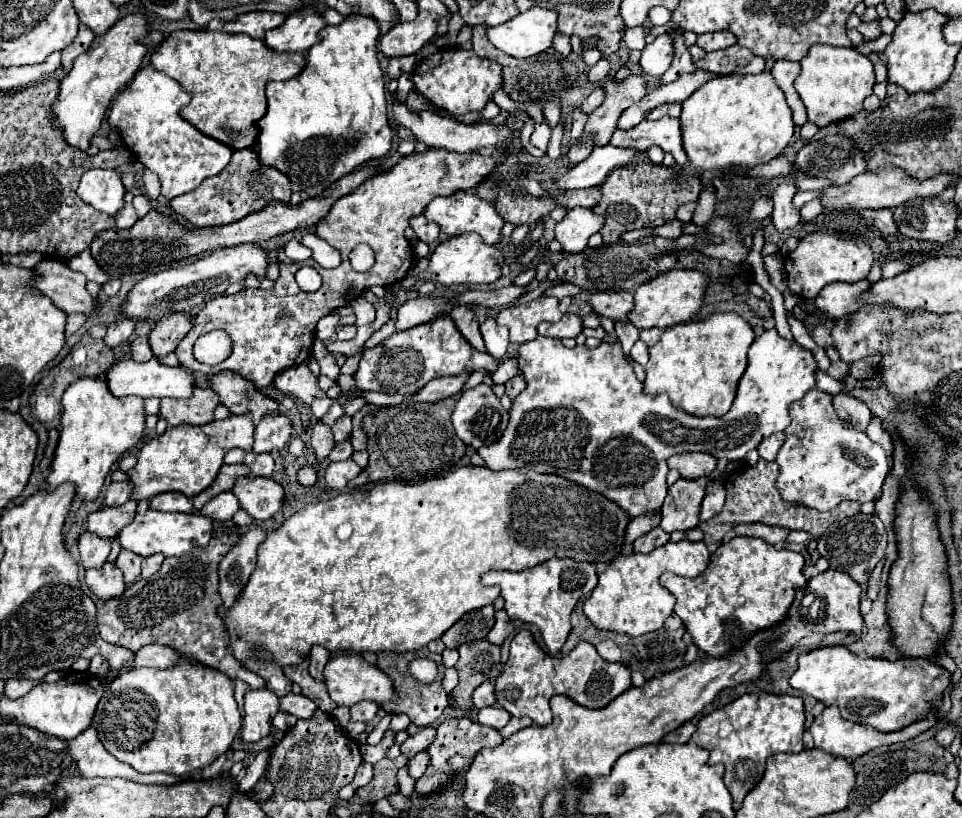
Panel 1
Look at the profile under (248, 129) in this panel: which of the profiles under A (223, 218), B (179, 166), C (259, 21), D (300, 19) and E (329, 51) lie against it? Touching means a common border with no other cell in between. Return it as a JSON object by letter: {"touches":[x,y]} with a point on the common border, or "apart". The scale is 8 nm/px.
{"A":{"touches":[241,149]},"B":{"touches":[185,105]},"C":{"touches":[233,33]},"D":{"touches":[280,52]},"E":{"touches":[266,97]}}

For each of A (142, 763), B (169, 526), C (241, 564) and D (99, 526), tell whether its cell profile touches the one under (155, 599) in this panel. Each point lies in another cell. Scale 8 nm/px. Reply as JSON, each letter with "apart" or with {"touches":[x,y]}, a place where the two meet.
{"A":{"touches":[217,670]},"B":{"touches":[192,550]},"C":{"touches":[217,574]},"D":"apart"}

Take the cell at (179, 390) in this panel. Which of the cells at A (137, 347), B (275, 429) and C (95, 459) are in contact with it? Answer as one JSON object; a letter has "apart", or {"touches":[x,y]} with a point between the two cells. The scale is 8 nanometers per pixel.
{"A":{"touches":[139,362]},"B":"apart","C":{"touches":[122,396]}}

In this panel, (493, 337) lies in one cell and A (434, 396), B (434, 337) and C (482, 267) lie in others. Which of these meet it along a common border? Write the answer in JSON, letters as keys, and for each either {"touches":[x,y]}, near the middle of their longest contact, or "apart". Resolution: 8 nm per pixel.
{"A":"apart","B":{"touches":[492,356]},"C":"apart"}

